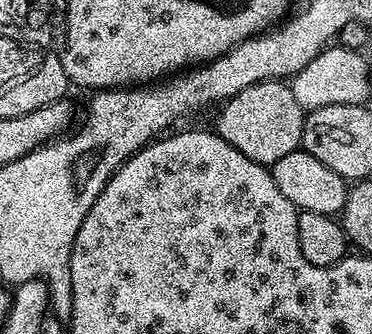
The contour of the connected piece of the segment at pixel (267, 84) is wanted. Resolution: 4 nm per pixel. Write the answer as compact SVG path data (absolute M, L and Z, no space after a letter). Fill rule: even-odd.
M283 79L259 80L254 86L246 86L246 90L229 96L219 108L214 125L216 135L242 150L242 154L254 162L271 166L278 162L278 158L301 147L306 113L302 106L298 106L291 87Z

